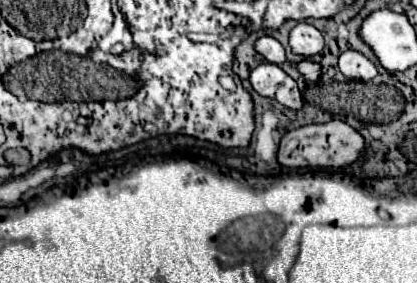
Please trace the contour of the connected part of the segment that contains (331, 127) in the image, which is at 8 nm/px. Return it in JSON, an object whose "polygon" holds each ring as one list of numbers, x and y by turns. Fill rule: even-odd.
{"polygon":[[330,120,326,124,302,126,290,130,280,140,280,164,288,168,340,168,358,162,366,152,366,142,360,132,342,120]]}

